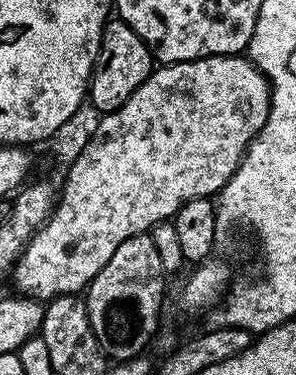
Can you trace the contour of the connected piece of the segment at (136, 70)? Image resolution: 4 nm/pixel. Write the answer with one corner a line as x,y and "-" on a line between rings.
119,16
110,17
103,28
93,74
89,77
88,101
102,115
119,109
149,78
155,69
155,59
149,45

